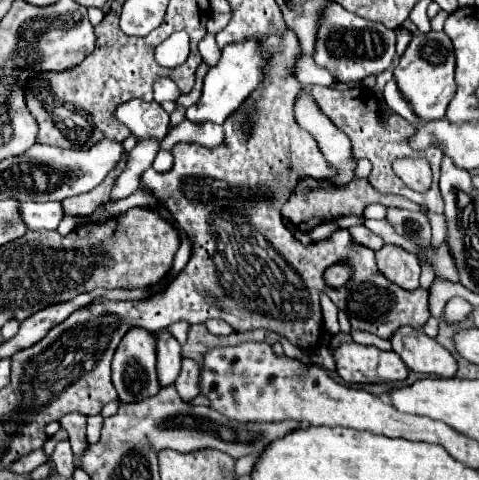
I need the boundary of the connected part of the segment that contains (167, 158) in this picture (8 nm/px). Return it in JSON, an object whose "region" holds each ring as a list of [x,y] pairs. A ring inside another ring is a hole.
{"region":[[[159,151],[155,161],[153,161],[153,169],[163,173],[163,171],[169,171],[171,167],[173,167],[173,155],[171,155],[171,151]]]}

